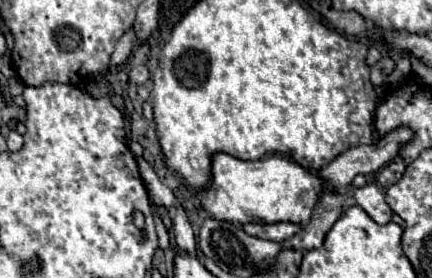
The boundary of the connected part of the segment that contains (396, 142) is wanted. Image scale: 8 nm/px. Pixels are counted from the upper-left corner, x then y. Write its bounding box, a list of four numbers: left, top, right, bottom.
[320,127,414,189]

